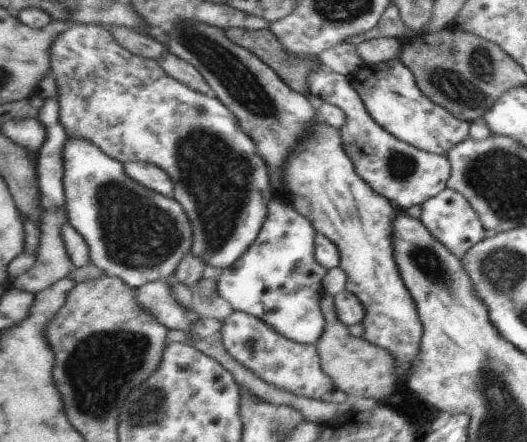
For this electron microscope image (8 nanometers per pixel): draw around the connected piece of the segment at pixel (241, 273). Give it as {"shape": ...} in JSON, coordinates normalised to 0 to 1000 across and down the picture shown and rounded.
{"shape":[[[514,446],[509,455],[509,493],[497,529],[474,566],[442,606],[429,609],[414,636],[414,661],[448,704],[467,704],[505,726],[524,751],[569,778],[600,781],[619,747],[619,717],[609,692],[613,600],[596,584],[596,509],[569,484],[545,446]]]}

